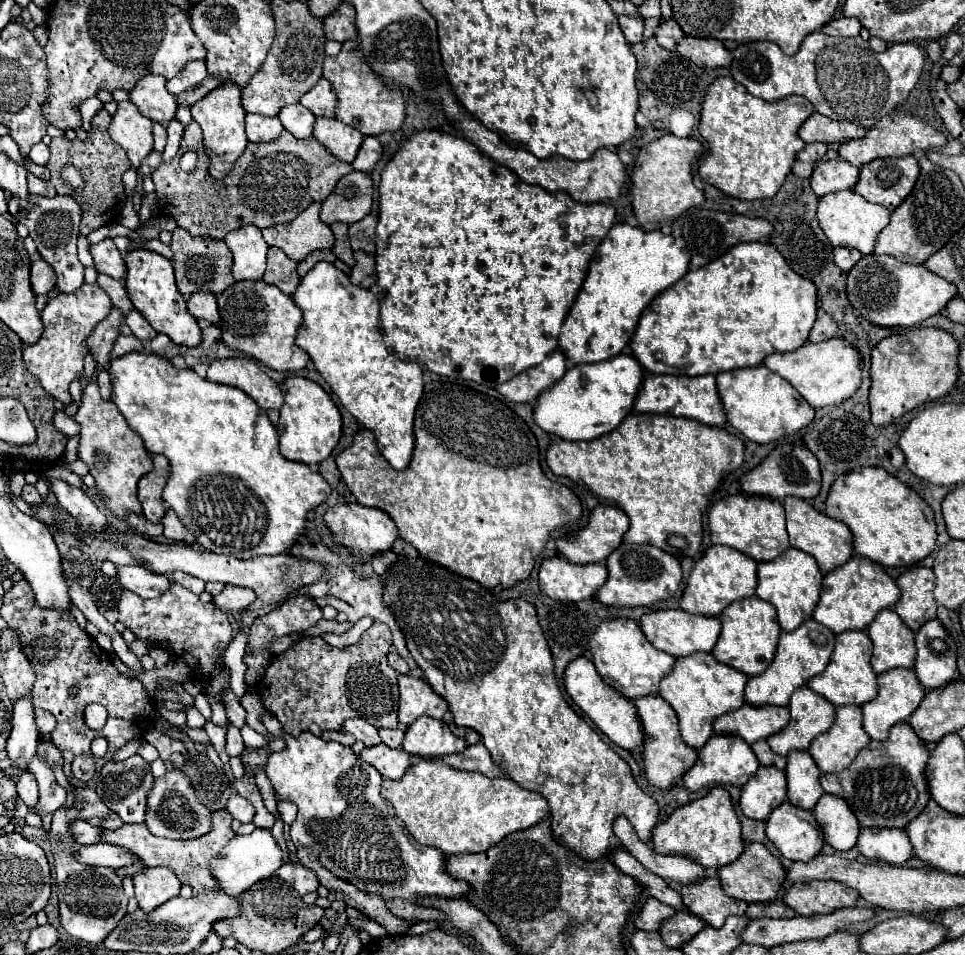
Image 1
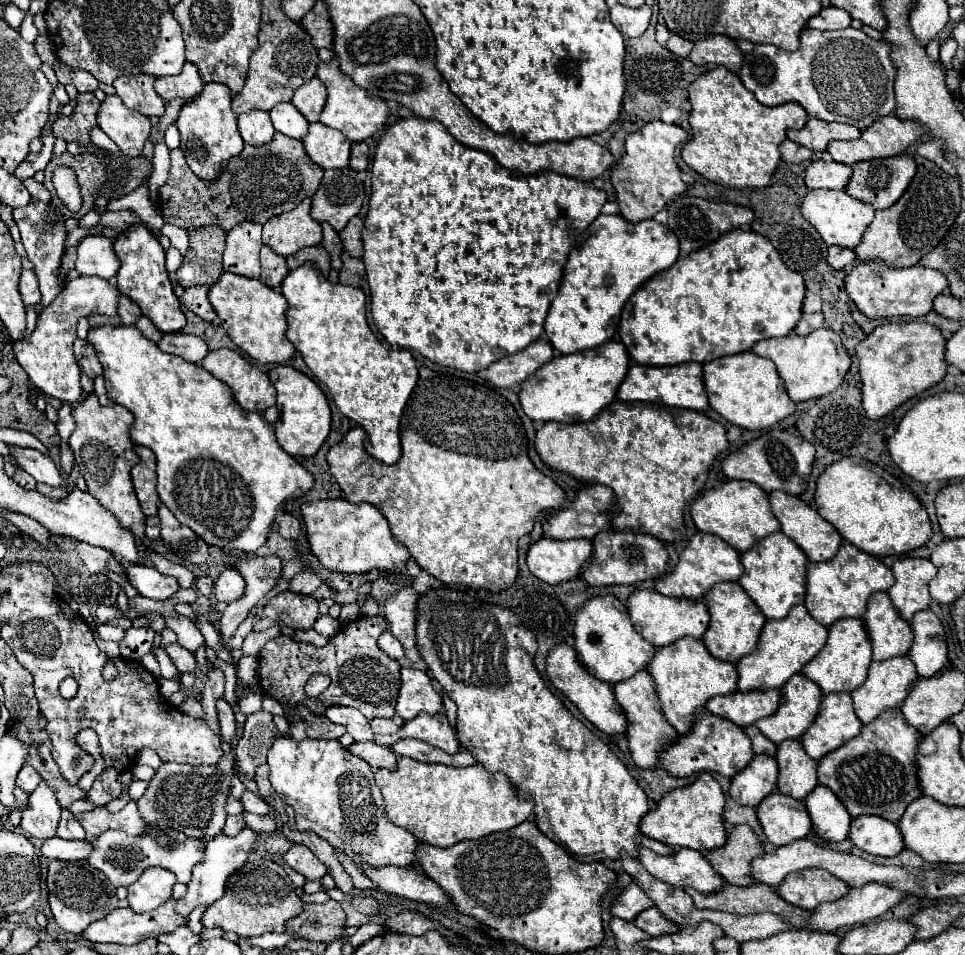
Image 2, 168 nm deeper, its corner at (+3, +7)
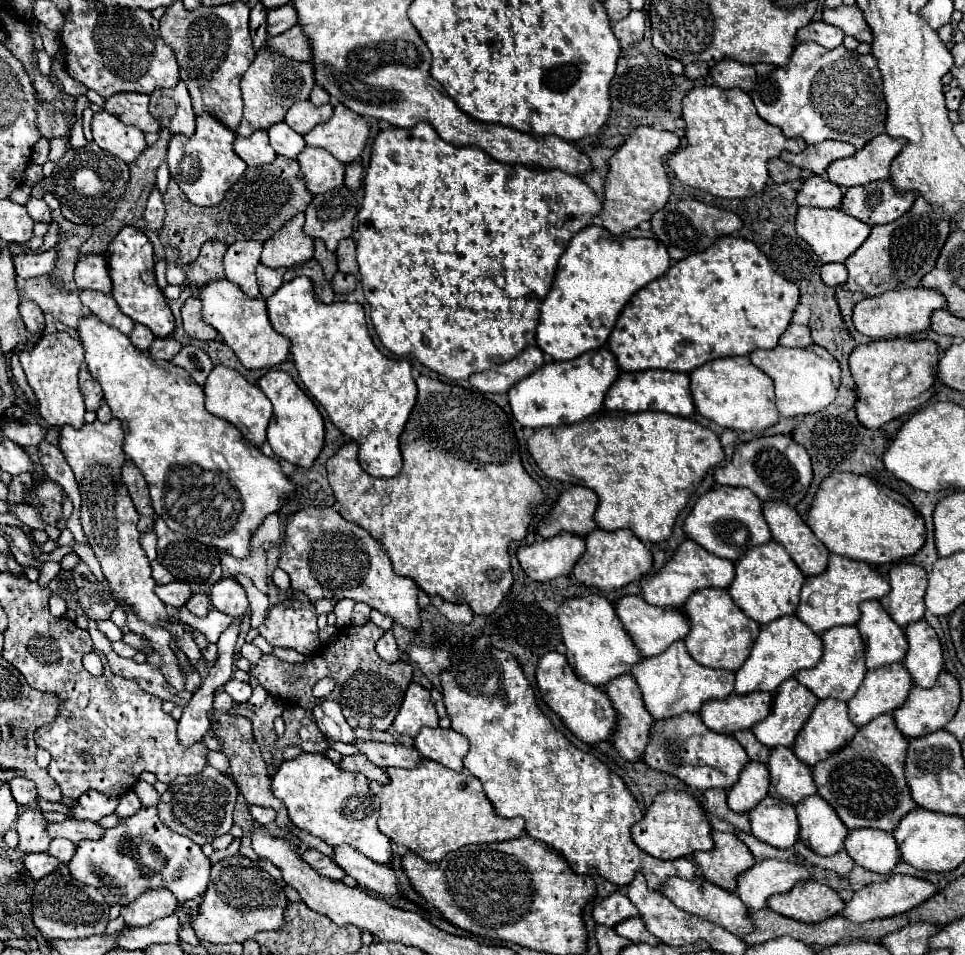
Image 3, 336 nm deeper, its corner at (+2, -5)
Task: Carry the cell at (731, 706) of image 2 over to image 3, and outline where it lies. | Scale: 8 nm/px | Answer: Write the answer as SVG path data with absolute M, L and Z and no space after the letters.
M754 691L750 695L728 695L726 699L716 699L704 703L700 717L706 727L716 733L732 735L734 731L752 729L756 723L764 721L772 709L772 693Z

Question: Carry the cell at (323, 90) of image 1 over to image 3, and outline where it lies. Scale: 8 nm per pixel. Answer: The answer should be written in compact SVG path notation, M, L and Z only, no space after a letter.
M306 99L306 101L294 103L294 105L288 109L284 121L286 121L294 131L298 131L300 135L306 135L312 127L316 127L318 123L326 123L330 117L332 117L332 105L330 105L330 103L316 107L312 101Z

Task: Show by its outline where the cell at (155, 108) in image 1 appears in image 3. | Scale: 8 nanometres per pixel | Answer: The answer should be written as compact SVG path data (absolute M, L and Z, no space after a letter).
M118 93L106 99L108 113L116 115L126 125L136 125L144 133L158 133L160 123L148 111L148 95L142 93Z

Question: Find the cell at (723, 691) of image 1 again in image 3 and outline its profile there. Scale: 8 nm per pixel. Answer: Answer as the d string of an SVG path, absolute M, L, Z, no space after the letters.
M684 641L672 643L664 653L658 657L648 657L642 659L632 669L632 675L638 681L638 687L644 695L646 709L654 719L670 719L678 717L686 711L698 713L698 709L710 701L710 699L724 699L724 695L730 695L734 691L734 673L722 671L722 669L710 669L698 665L690 653L686 651Z

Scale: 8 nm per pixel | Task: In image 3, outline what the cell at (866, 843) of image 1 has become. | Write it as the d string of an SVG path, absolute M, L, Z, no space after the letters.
M878 829L850 831L844 849L856 865L874 873L892 873L900 861L900 851L892 833Z

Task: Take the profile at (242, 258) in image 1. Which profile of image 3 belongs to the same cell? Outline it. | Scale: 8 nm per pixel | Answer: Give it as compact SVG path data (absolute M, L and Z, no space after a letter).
M236 241L228 247L224 255L224 271L226 279L236 283L246 295L258 297L258 283L256 283L256 265L260 263L262 243L260 241Z

